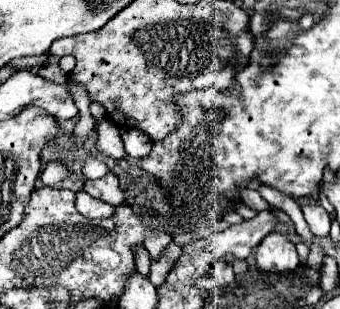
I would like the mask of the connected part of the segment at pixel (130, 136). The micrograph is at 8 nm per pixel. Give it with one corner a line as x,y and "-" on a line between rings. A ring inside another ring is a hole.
121,129
121,139
127,155
133,159
143,159
151,153
153,141
139,129

